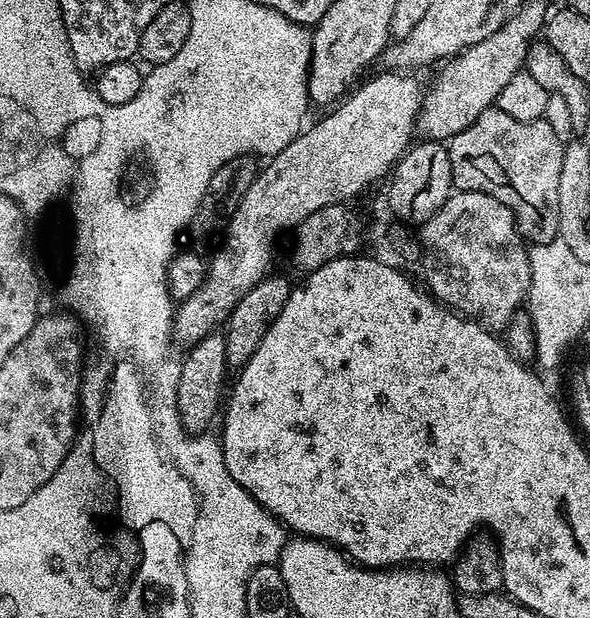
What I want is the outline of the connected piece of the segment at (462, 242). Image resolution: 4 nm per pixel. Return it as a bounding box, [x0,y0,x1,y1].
[420,191,530,330]

